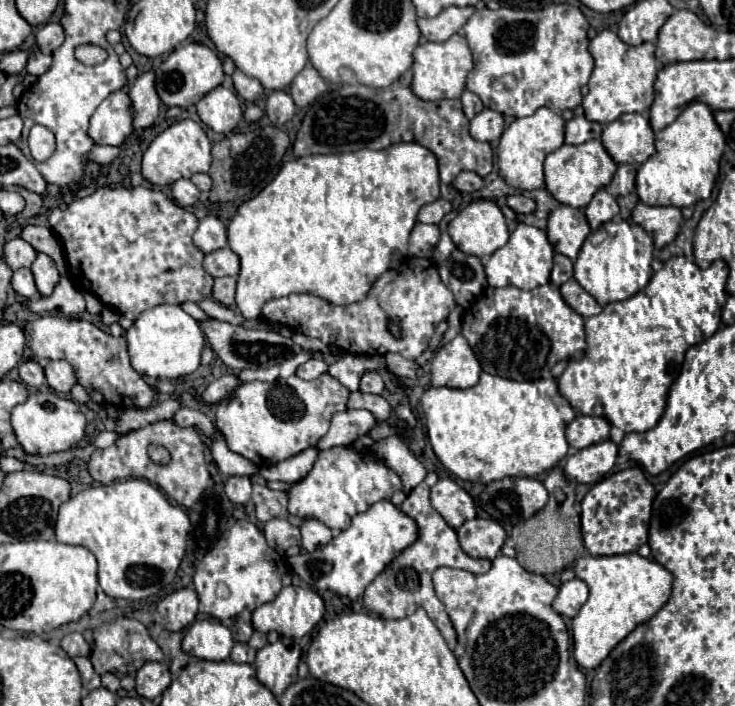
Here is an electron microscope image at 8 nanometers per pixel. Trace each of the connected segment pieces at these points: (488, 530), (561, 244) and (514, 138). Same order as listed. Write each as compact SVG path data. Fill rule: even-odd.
M486 518L468 520L456 532L462 550L472 558L494 560L506 540L506 530L496 520Z
M558 206L548 216L546 234L556 252L568 256L570 260L576 260L586 236L590 234L590 224L582 210Z
M538 108L532 116L516 118L502 134L498 144L498 168L502 178L512 188L536 190L544 186L544 158L564 144L564 120L550 108Z

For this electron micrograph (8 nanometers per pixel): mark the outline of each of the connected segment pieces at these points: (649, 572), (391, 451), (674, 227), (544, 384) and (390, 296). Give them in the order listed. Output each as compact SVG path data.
M640 554L616 556L584 556L576 560L574 572L590 588L586 604L580 608L572 622L574 660L582 668L598 668L600 662L620 644L638 624L644 624L666 604L674 576L656 560L642 558Z
M388 436L386 440L376 440L370 452L374 452L378 460L386 460L386 464L390 464L390 468L398 472L406 494L426 477L427 471L422 462L410 452L410 448L404 444L400 436Z
M638 202L632 210L631 221L654 238L656 248L662 248L676 238L682 224L682 212L676 206L648 206Z
M482 372L480 382L466 390L438 388L432 386L424 392L422 410L428 428L428 440L438 456L438 460L460 480L490 484L506 476L540 476L560 464L568 454L568 442L564 436L566 426L574 420L574 410L570 402L558 392L556 380L534 380L516 382L500 376Z
M414 260L410 264L410 278L404 276L398 270L384 272L370 288L368 296L360 302L346 304L346 306L334 306L324 298L318 298L314 294L288 294L284 298L272 298L262 308L262 320L276 322L288 326L292 332L300 332L304 336L312 336L322 340L328 346L338 346L344 352L352 354L388 354L396 352L408 360L416 360L422 356L422 352L428 348L428 338L432 336L436 324L448 318L448 314L454 310L456 302L448 286L440 282L438 270L430 260Z

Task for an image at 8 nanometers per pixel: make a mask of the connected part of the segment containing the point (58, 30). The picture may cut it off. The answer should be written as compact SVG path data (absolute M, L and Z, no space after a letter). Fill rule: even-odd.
M48 22L40 26L40 30L36 32L36 44L44 54L52 54L62 42L64 42L64 30L58 22Z

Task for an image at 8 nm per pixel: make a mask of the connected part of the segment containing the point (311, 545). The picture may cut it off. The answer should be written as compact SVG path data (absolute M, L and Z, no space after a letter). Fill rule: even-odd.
M306 518L306 522L300 526L300 532L302 532L302 546L308 552L324 548L334 538L332 530L316 518Z

